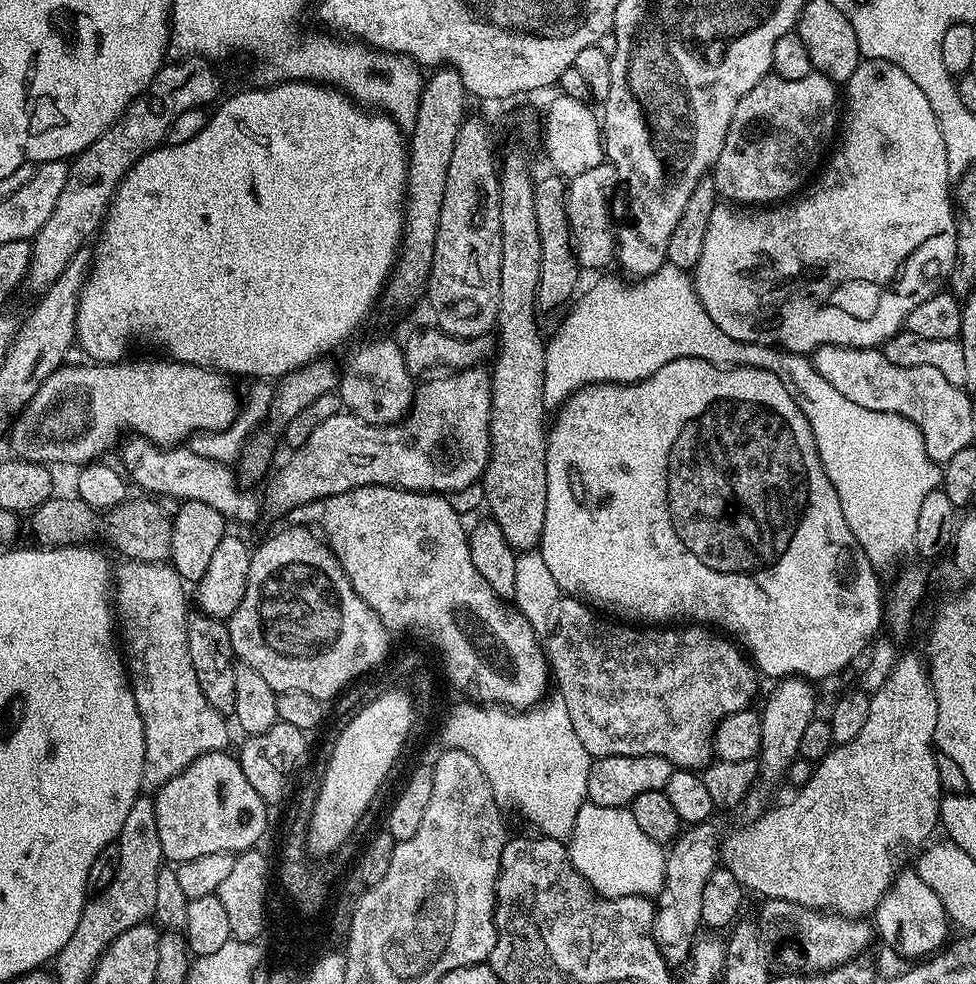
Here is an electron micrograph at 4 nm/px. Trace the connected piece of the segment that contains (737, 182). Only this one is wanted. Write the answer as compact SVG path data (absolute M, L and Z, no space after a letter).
M815 70L806 78L793 80L775 74L763 76L758 86L754 86L754 90L750 90L750 94L746 94L738 102L738 110L734 110L734 118L730 118L730 130L726 130L722 154L716 159L710 173L717 193L725 201L740 206L768 206L795 197L801 191L799 188L813 179L829 151L828 143L831 142L832 135L835 132L837 135L836 92L837 85Z

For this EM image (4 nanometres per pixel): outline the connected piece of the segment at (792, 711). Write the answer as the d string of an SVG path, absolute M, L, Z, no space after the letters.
M789 676L775 681L772 693L759 713L761 740L758 755L758 776L761 781L772 784L785 771L791 769L793 760L797 759L800 750L800 739L817 715L816 692L809 681L799 676Z

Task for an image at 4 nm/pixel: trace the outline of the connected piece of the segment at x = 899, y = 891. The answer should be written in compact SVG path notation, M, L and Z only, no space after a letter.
M908 870L897 875L888 893L880 900L874 913L874 928L879 939L881 936L898 955L924 958L944 948L949 939L950 921L944 913L938 894L934 894L934 890L930 890L926 882L922 882L915 870Z

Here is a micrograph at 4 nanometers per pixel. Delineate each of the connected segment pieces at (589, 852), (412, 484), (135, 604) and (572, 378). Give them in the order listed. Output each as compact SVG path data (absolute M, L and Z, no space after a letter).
M585 803L578 810L568 856L582 878L600 896L647 896L656 898L663 888L667 855L654 838L650 838L634 822L628 808L611 808Z
M483 367L458 368L455 370L440 370L435 373L425 384L417 383L412 394L412 406L407 416L402 422L381 426L378 424L368 424L361 420L359 416L352 415L347 410L342 410L334 418L326 418L310 438L300 448L291 453L292 457L281 466L276 472L276 477L268 484L264 496L262 492L262 504L274 515L291 514L296 508L301 508L303 504L313 504L315 500L325 500L327 496L337 496L343 492L349 492L352 488L365 488L371 484L386 484L394 488L405 488L408 492L434 492L437 494L453 494L460 492L463 488L468 488L472 483L479 481L483 477L488 457L492 455L492 435L488 432L488 427L492 425L492 377Z
M125 559L124 565L120 569L116 568L114 572L114 616L118 621L118 636L122 641L122 656L126 661L126 671L128 679L132 685L132 693L134 694L134 702L138 706L138 714L142 718L142 726L144 727L144 784L152 787L152 790L158 790L166 782L170 782L170 778L174 778L186 766L190 766L190 762L194 762L202 754L207 752L223 752L229 746L228 744L228 724L225 717L218 710L214 710L214 706L210 706L210 702L206 702L206 694L202 694L202 686L198 686L198 674L194 674L194 666L188 657L188 639L186 638L186 626L188 625L188 617L190 615L190 602L184 598L184 588L186 581L172 568L171 563L161 562L151 564L146 560Z
M665 262L654 274L629 284L632 285L627 288L616 280L600 280L585 290L584 297L582 292L567 309L568 317L561 322L560 329L553 334L552 341L547 341L544 349L542 398L545 409L559 409L569 396L588 384L636 384L639 380L650 378L650 374L666 366L666 362L674 362L678 358L702 358L726 368L765 368L779 378L786 390L790 390L790 398L794 398L802 414L806 414L826 478L830 478L838 494L838 502L842 502L846 526L850 526L850 534L854 534L873 568L883 570L903 552L913 551L918 509L926 494L942 484L941 465L934 463L926 454L924 439L914 422L898 414L866 410L866 406L850 402L850 398L838 394L838 390L834 390L822 374L818 374L807 355L785 352L766 344L743 344L741 340L730 338L730 334L726 334L726 330L720 329L714 318L706 314L706 306L702 306L698 298L693 277L685 269Z

